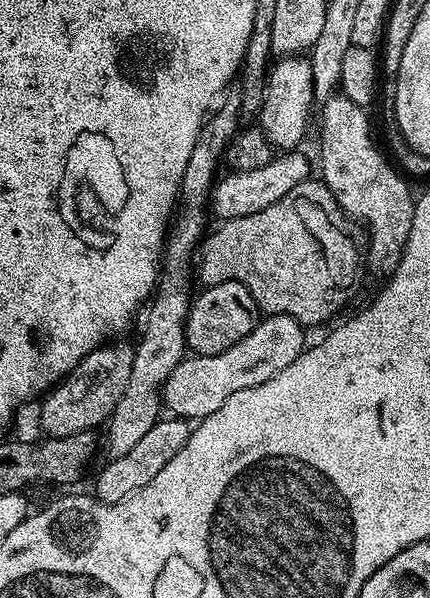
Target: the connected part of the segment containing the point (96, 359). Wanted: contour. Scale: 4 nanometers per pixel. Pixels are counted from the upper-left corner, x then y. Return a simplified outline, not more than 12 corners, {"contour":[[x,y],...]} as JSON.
{"contour":[[104,343],[42,398],[48,438],[98,430],[125,395],[130,344]]}

